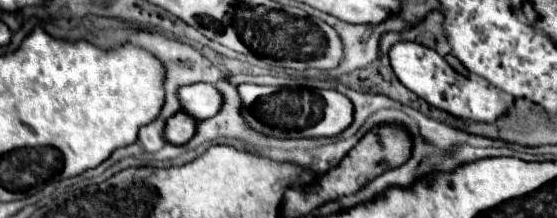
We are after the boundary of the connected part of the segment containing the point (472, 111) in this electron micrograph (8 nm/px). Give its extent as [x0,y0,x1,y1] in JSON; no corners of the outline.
[390,41,504,123]

